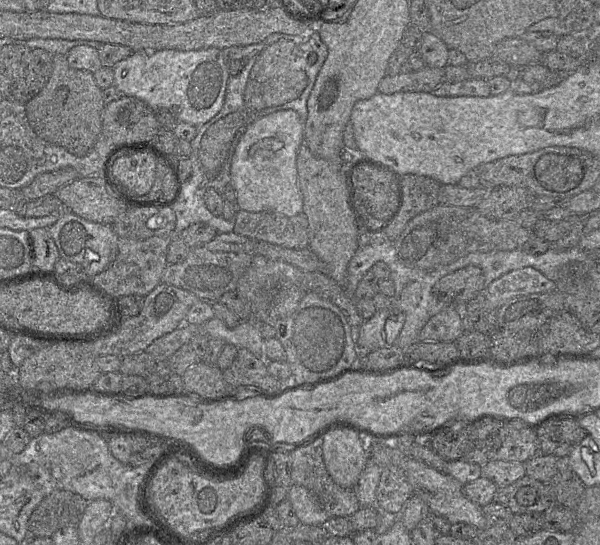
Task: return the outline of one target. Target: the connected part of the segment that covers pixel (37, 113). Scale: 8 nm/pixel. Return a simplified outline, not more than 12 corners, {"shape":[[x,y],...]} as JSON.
{"shape":[[54,55],[25,104],[47,142],[85,156],[102,133],[93,73]]}

